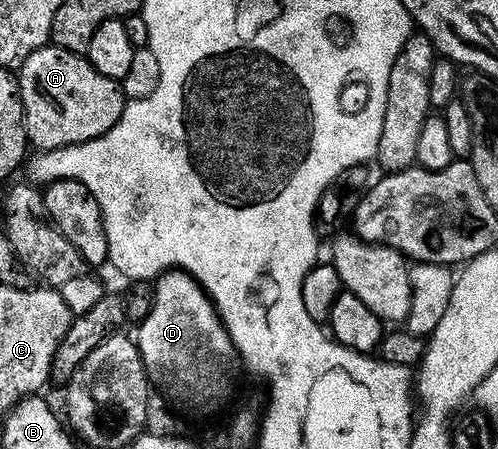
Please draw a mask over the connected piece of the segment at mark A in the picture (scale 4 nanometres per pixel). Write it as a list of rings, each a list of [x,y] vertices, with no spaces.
[[[53,43],[41,45],[32,51],[32,55],[28,55],[28,59],[24,59],[17,70],[16,80],[18,98],[22,100],[22,122],[26,124],[26,139],[38,151],[63,149],[104,135],[120,119],[127,102],[119,82],[113,81],[108,75],[100,75],[100,71],[96,71],[96,67],[92,67],[92,63],[83,54],[61,49]]]

